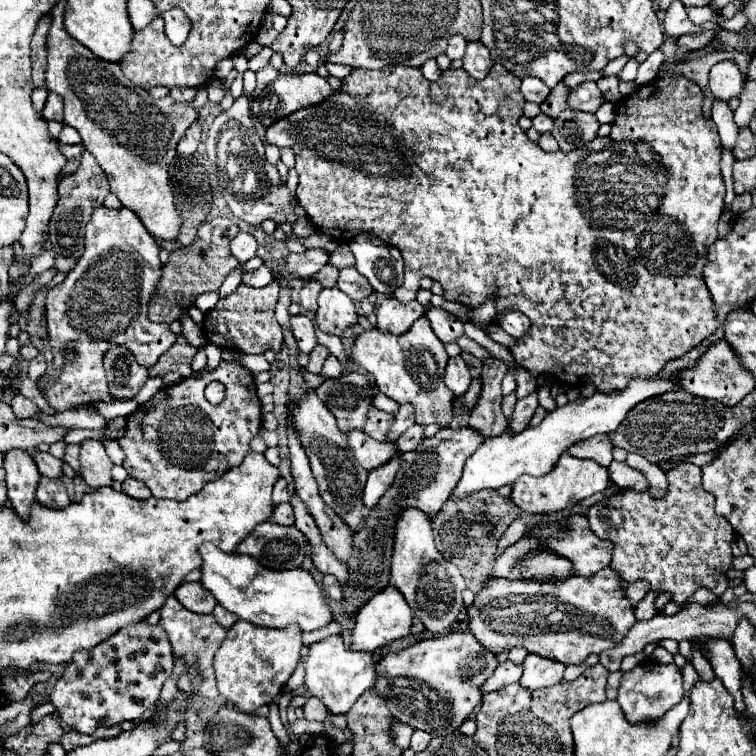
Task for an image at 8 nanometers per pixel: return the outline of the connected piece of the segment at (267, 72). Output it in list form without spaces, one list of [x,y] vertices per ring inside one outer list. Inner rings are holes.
[[[265,65],[263,69],[259,69],[257,71],[257,89],[255,89],[255,93],[259,93],[261,89],[265,89],[265,85],[271,83],[277,75],[279,75],[279,71],[275,67],[271,67],[271,65]]]

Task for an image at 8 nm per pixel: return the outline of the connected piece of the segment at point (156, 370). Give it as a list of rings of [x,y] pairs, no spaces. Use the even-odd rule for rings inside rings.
[[[179,335],[177,343],[159,357],[159,361],[149,369],[149,375],[165,375],[167,371],[177,371],[181,377],[191,377],[195,371],[191,367],[191,361],[195,357],[197,349],[189,345],[183,335]]]

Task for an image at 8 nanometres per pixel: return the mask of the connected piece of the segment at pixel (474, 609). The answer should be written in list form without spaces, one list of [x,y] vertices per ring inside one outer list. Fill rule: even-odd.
[[[611,567],[591,577],[569,577],[565,581],[545,583],[487,579],[485,587],[475,595],[475,601],[465,609],[471,633],[493,655],[523,647],[529,653],[565,665],[585,663],[591,653],[615,647],[637,621],[623,581]]]

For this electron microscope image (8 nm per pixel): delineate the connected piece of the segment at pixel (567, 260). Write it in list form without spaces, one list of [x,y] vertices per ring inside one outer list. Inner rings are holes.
[[[387,65],[381,71],[353,69],[353,73],[343,79],[341,87],[335,89],[327,99],[313,107],[303,107],[291,117],[279,119],[279,123],[267,127],[265,141],[277,145],[279,149],[293,149],[299,173],[297,199],[317,231],[331,235],[337,243],[347,243],[357,233],[371,233],[401,251],[405,261],[405,281],[393,293],[395,299],[401,303],[413,301],[417,297],[419,279],[423,275],[441,283],[447,301],[463,303],[471,309],[479,307],[489,295],[497,293],[497,311],[513,309],[531,319],[531,329],[527,335],[519,339],[519,345],[511,347],[515,361],[531,375],[553,375],[553,379],[563,385],[581,385],[589,381],[601,393],[621,391],[627,387],[629,379],[647,379],[659,373],[667,361],[683,357],[703,339],[711,337],[719,327],[715,303],[703,281],[707,249],[717,239],[717,221],[721,217],[725,197],[725,183],[719,169],[723,147],[717,127],[713,119],[703,115],[705,97],[697,83],[683,75],[661,75],[617,103],[617,117],[607,137],[597,137],[585,147],[569,153],[543,153],[541,147],[533,143],[519,127],[519,117],[523,115],[525,105],[519,87],[521,79],[503,71],[499,65],[493,65],[489,75],[481,81],[473,79],[463,69],[449,67],[435,83],[427,81],[419,67]]]

